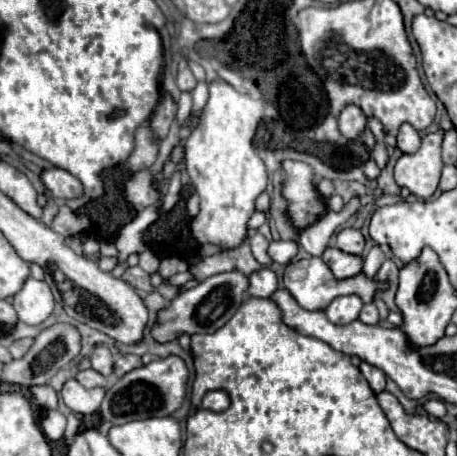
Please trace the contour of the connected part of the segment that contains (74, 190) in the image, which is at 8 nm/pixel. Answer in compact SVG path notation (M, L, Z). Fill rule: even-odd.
M55 166L53 168L45 168L41 172L41 182L45 184L45 188L55 198L69 200L69 198L83 196L81 182L73 174L69 174L67 170L63 170L63 168L55 168Z

